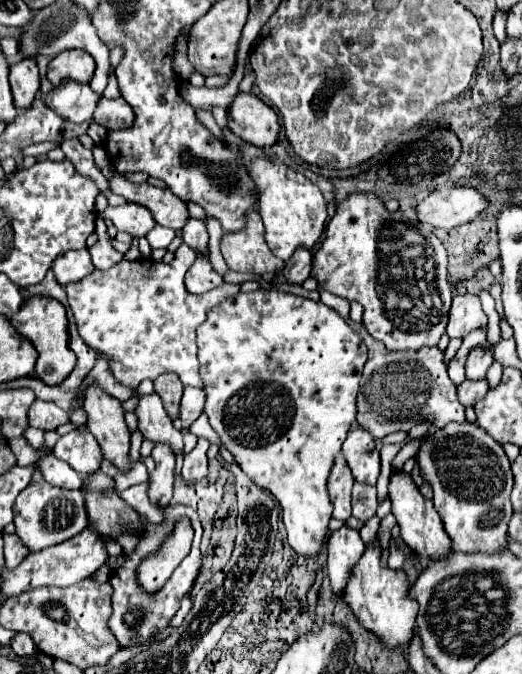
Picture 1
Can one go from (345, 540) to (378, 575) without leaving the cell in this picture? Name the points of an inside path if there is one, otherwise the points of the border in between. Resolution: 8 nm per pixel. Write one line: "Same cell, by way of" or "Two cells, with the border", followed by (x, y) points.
Two cells, with the border (342, 596), (344, 584), (346, 584), (346, 582), (348, 581), (348, 576), (351, 576), (352, 568), (357, 564), (357, 561), (359, 561), (365, 546)

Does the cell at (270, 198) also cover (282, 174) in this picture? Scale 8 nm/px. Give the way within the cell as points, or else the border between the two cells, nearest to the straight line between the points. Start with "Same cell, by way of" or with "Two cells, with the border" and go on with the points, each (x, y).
Same cell, by way of (275, 186)

